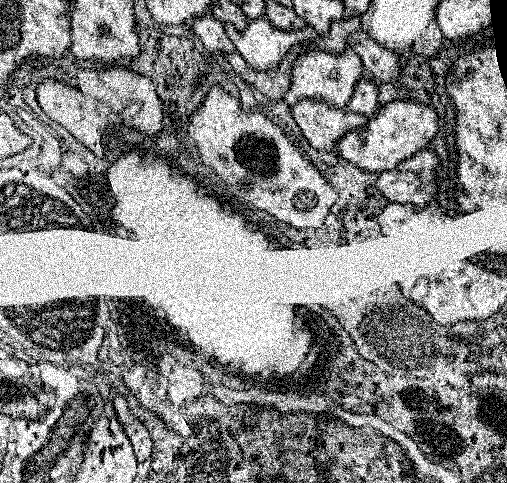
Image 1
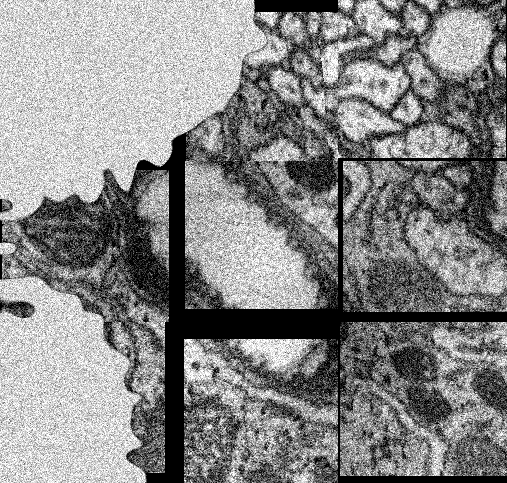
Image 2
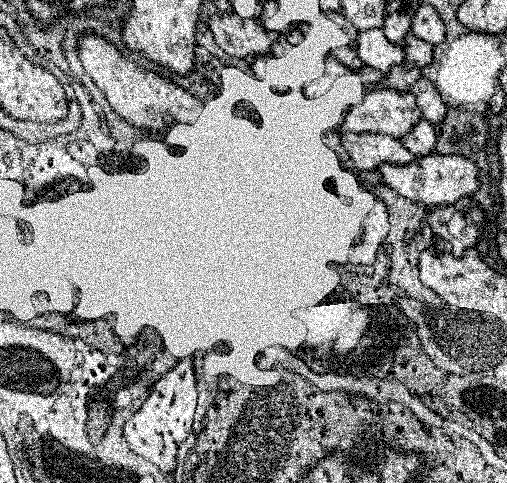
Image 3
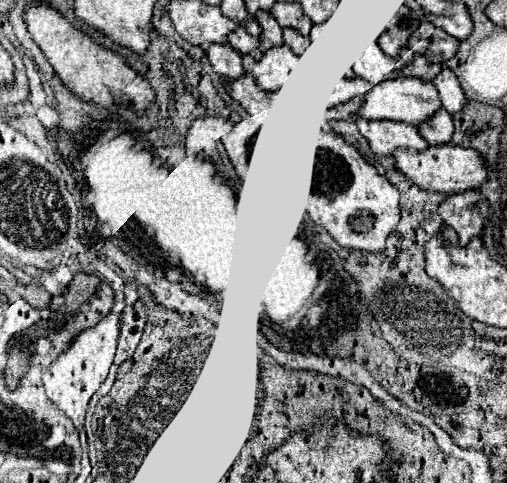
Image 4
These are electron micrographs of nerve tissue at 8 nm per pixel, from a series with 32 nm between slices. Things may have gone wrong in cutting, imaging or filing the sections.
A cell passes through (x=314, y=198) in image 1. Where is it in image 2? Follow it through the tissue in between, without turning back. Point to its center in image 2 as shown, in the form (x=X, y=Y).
(x=307, y=171)

